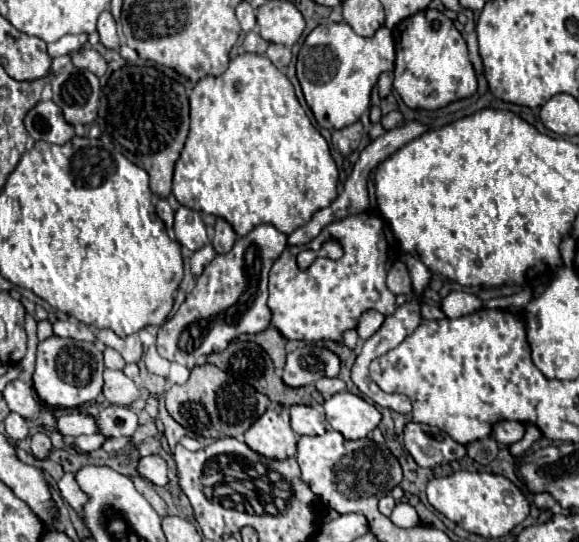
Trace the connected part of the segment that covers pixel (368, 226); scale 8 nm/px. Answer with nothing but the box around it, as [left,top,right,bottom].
[269,213,399,341]

